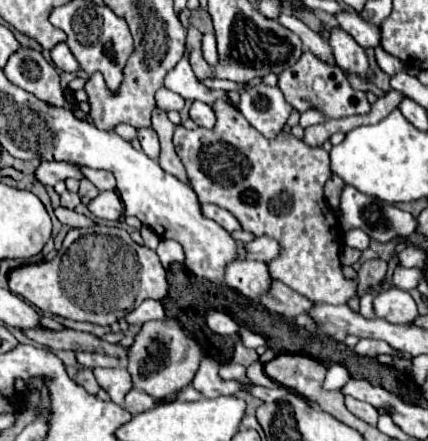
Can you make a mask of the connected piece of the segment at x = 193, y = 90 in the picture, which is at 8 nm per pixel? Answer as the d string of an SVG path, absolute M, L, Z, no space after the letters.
M184 51L182 61L166 75L164 87L168 87L170 91L176 91L186 101L188 99L190 101L204 101L208 105L212 105L214 101L226 101L226 103L230 103L226 91L222 91L222 89L220 91L212 91L212 89L204 87L202 83L198 83L196 75L190 69L190 61L188 61L188 53L186 51Z

